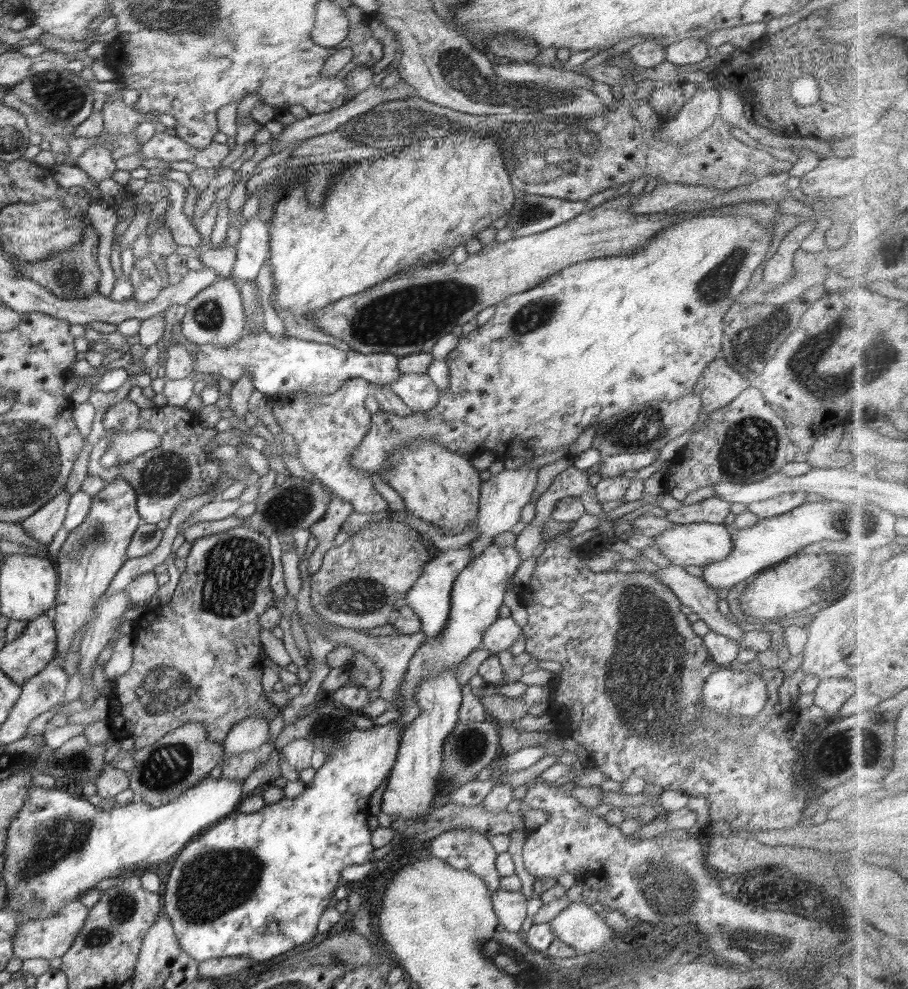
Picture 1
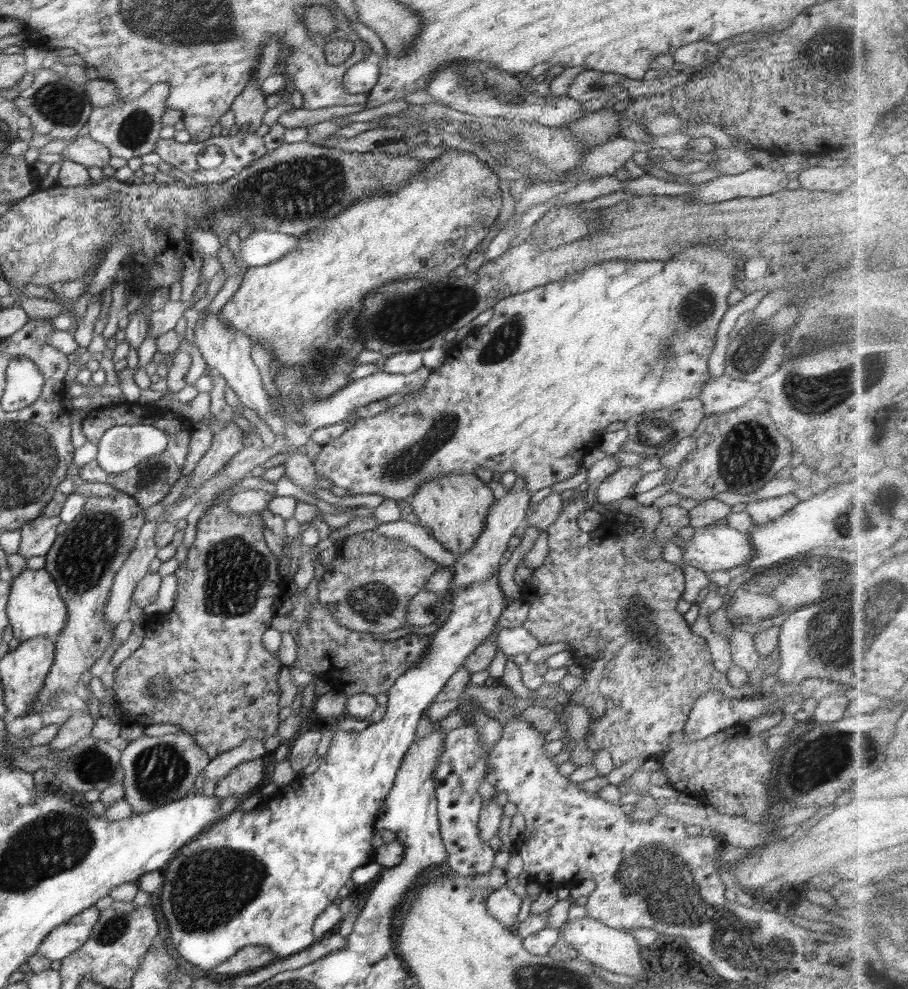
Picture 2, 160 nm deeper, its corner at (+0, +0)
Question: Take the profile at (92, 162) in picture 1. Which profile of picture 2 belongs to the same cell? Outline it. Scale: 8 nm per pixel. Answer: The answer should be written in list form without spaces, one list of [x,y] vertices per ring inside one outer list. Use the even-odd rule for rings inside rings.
[[[88,134],[81,135],[72,141],[61,153],[64,159],[76,162],[81,166],[103,168],[109,166],[111,159],[110,150],[94,140]]]

